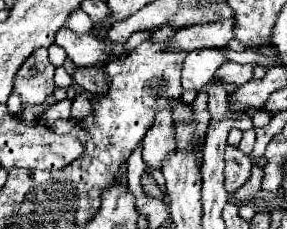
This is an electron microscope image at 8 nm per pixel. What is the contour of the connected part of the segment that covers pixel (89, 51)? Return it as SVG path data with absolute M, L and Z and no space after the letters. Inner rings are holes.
M62 27L56 33L56 45L60 45L68 53L76 67L94 67L98 63L114 59L108 41L98 41L92 33L78 35L68 27Z

